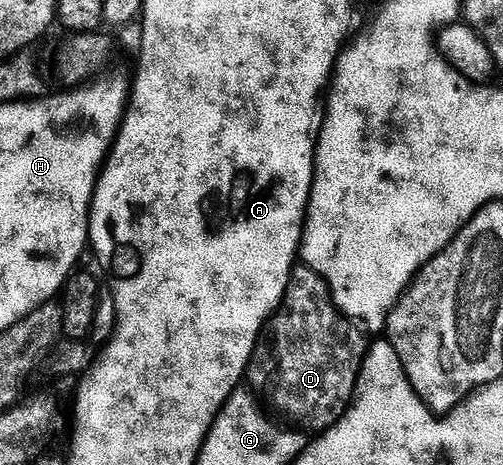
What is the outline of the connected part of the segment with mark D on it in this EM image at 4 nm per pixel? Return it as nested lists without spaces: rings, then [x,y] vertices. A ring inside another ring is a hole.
[[[310,267],[296,268],[292,283],[287,288],[287,297],[269,329],[271,342],[267,345],[267,358],[264,361],[256,360],[250,366],[245,388],[265,401],[267,397],[266,404],[269,409],[271,404],[270,412],[278,418],[280,429],[308,439],[314,438],[342,419],[355,399],[359,388],[359,372],[363,370],[363,360],[369,348],[368,338],[363,338],[362,332],[364,330],[356,322],[340,313],[335,300],[331,298],[331,288],[321,274],[315,273]]]

